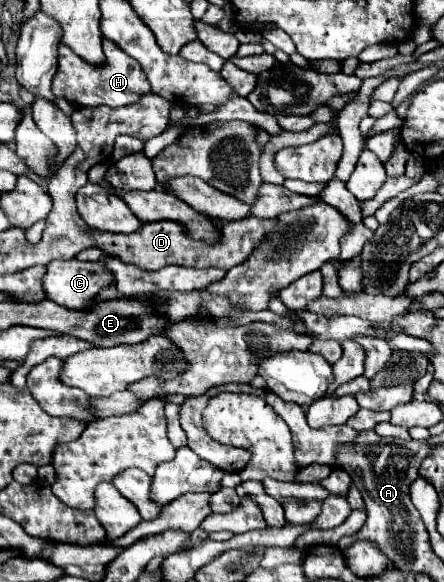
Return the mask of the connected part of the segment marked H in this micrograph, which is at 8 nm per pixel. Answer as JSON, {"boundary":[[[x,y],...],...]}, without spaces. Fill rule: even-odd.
{"boundary":[[[103,40],[103,50],[107,56],[107,62],[103,66],[91,66],[83,62],[83,58],[75,56],[75,52],[69,46],[59,46],[59,68],[53,78],[53,94],[57,98],[65,98],[73,106],[127,106],[139,102],[139,98],[147,92],[151,92],[147,76],[143,74],[139,62],[135,62],[131,56],[127,56],[115,42]]]}

